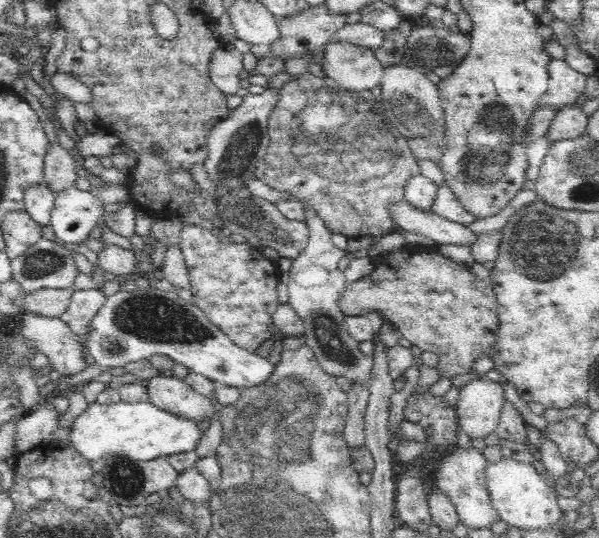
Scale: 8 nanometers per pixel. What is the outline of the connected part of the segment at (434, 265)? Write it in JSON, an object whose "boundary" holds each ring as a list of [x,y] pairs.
{"boundary":[[[407,245],[401,251],[379,254],[373,258],[373,263],[369,275],[347,282],[343,297],[339,299],[339,308],[343,314],[366,316],[372,311],[379,312],[413,346],[423,352],[437,354],[440,376],[452,378],[469,373],[480,357],[491,354],[498,339],[499,312],[496,293],[489,280],[481,280],[471,271],[471,267],[445,258],[439,254],[439,249],[432,246]]]}

